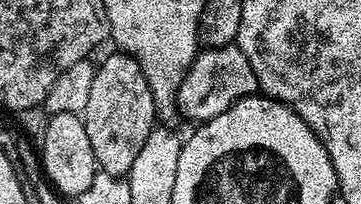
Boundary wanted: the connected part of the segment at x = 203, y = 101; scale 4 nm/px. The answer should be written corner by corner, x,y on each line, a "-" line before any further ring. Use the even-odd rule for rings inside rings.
235,44
226,47
206,48
197,53
188,74
179,88
177,107
179,111
196,120
203,122
212,120
220,113
224,113
230,106
247,96
255,95
259,91
257,75
250,65
250,60
242,54
242,50

